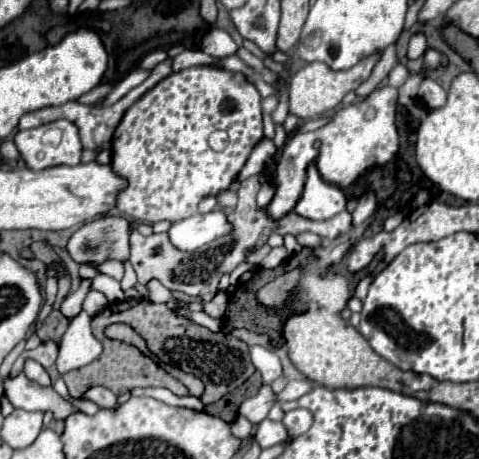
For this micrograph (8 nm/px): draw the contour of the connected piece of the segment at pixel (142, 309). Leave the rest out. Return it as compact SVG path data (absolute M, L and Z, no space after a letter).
M123 300L123 302L109 304L103 312L99 312L91 320L93 334L101 342L105 342L103 332L113 322L123 322L123 324L129 324L131 328L135 328L135 332L147 342L147 348L161 362L177 366L183 372L189 372L189 374L201 378L205 384L205 392L201 396L203 404L213 404L217 400L221 400L227 392L241 386L255 372L255 366L251 362L249 348L245 342L237 340L231 334L225 334L225 332L215 334L203 326L197 326L191 320L177 318L171 314L171 310L165 304L151 304L149 300Z

